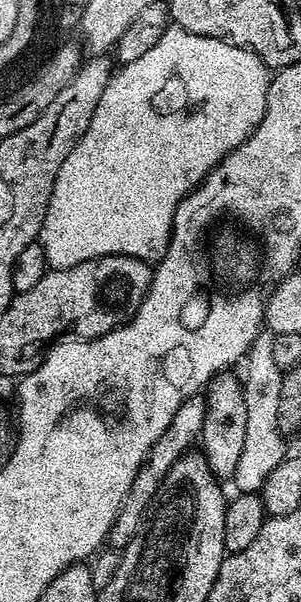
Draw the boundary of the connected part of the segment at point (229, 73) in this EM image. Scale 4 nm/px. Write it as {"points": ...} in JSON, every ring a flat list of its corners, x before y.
{"points":[[170,24,167,31,159,38,159,43,151,47,135,63,121,65,110,77,107,87,103,91,103,99,99,99,99,107,95,107,95,115,91,115,91,123,87,131,71,147,67,159,63,159,63,167,59,167,59,175,55,179,55,187,51,191,49,206,45,212,45,218,41,224,39,240,49,269,66,269,75,267,84,261,93,261,96,257,107,255,123,255,134,257,140,261,156,263,161,260,162,255,169,246,169,233,173,229,173,220,177,204,182,201,190,189,200,185,205,174,213,169,223,160,235,147,239,147,255,131,255,127,263,119,267,107,267,91,271,80,271,70,255,55,252,49,244,49,233,45,227,39,220,37,204,37,195,35,183,27]]}

